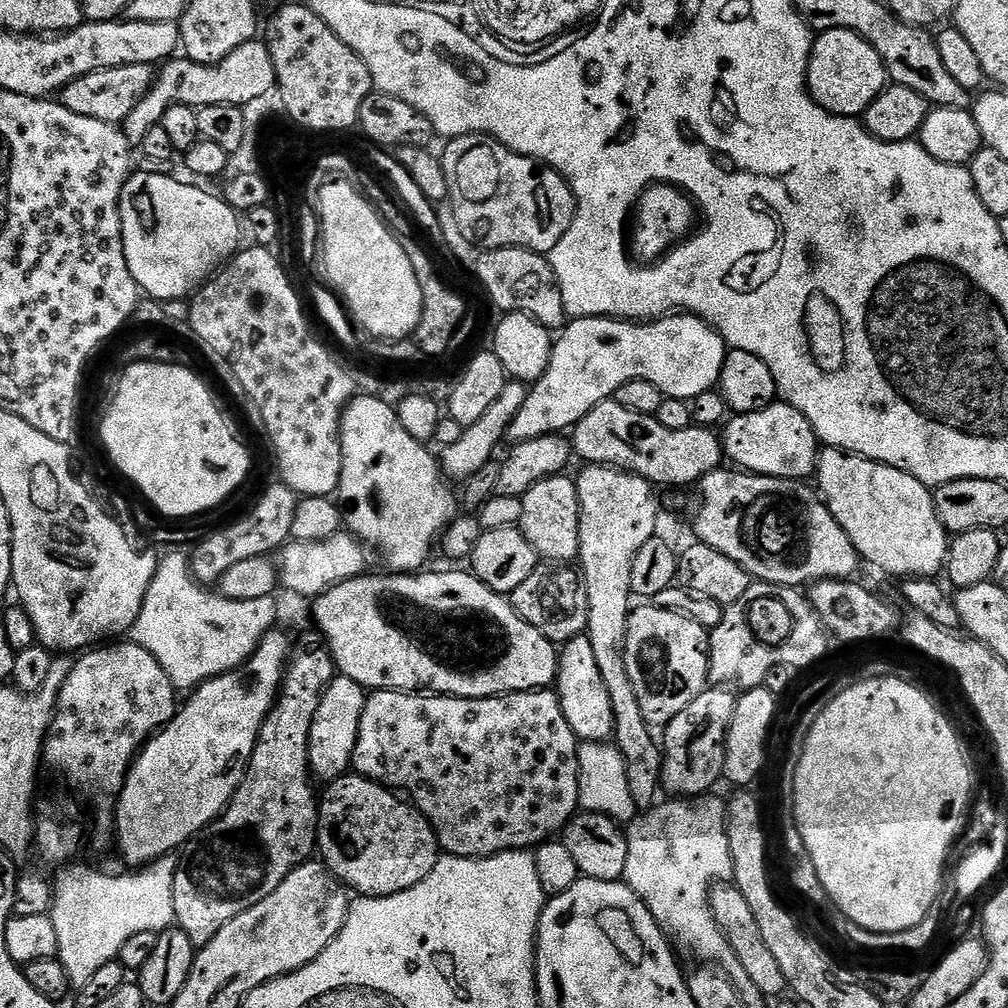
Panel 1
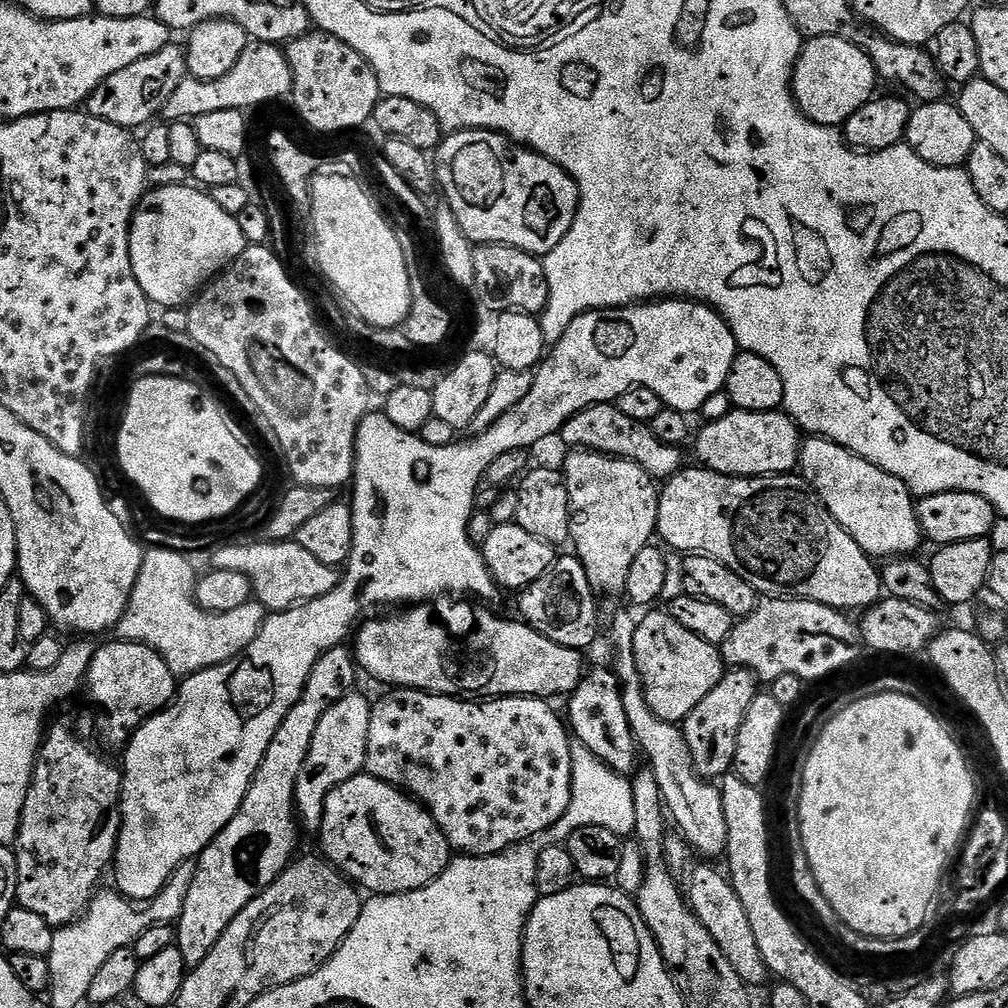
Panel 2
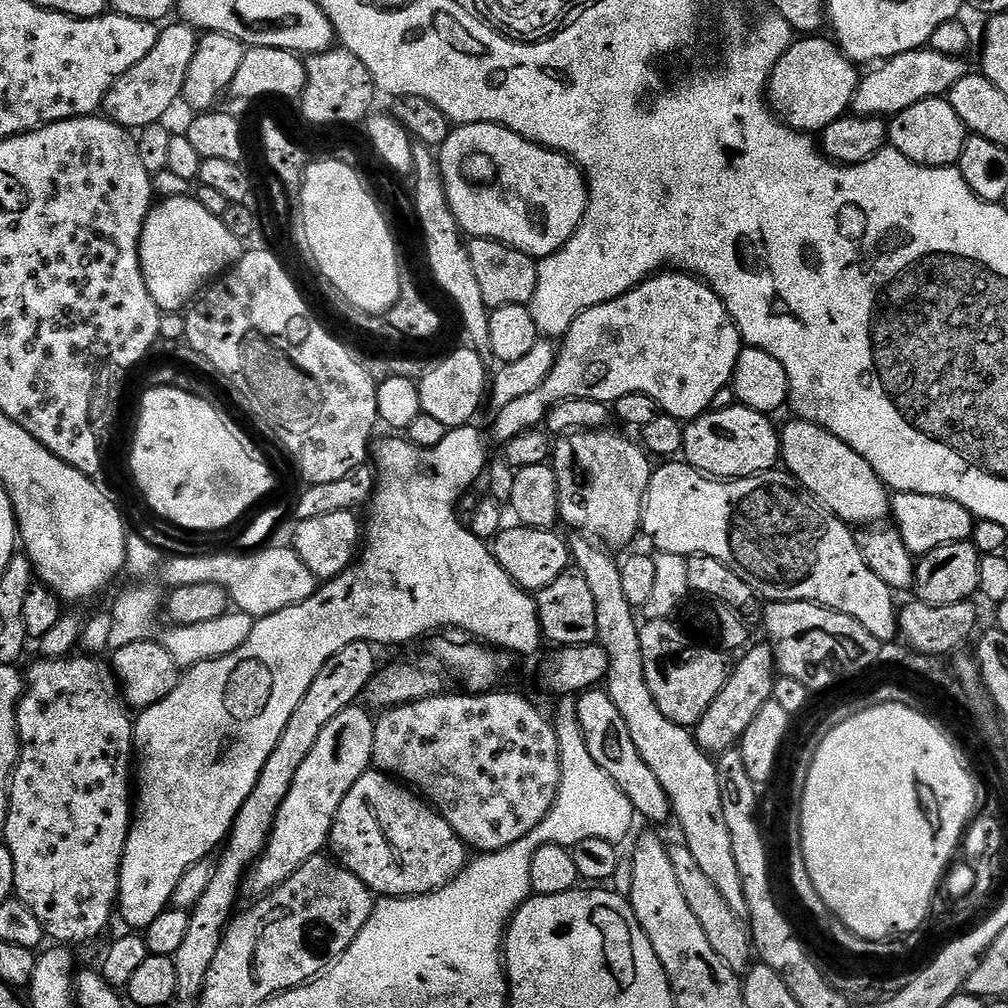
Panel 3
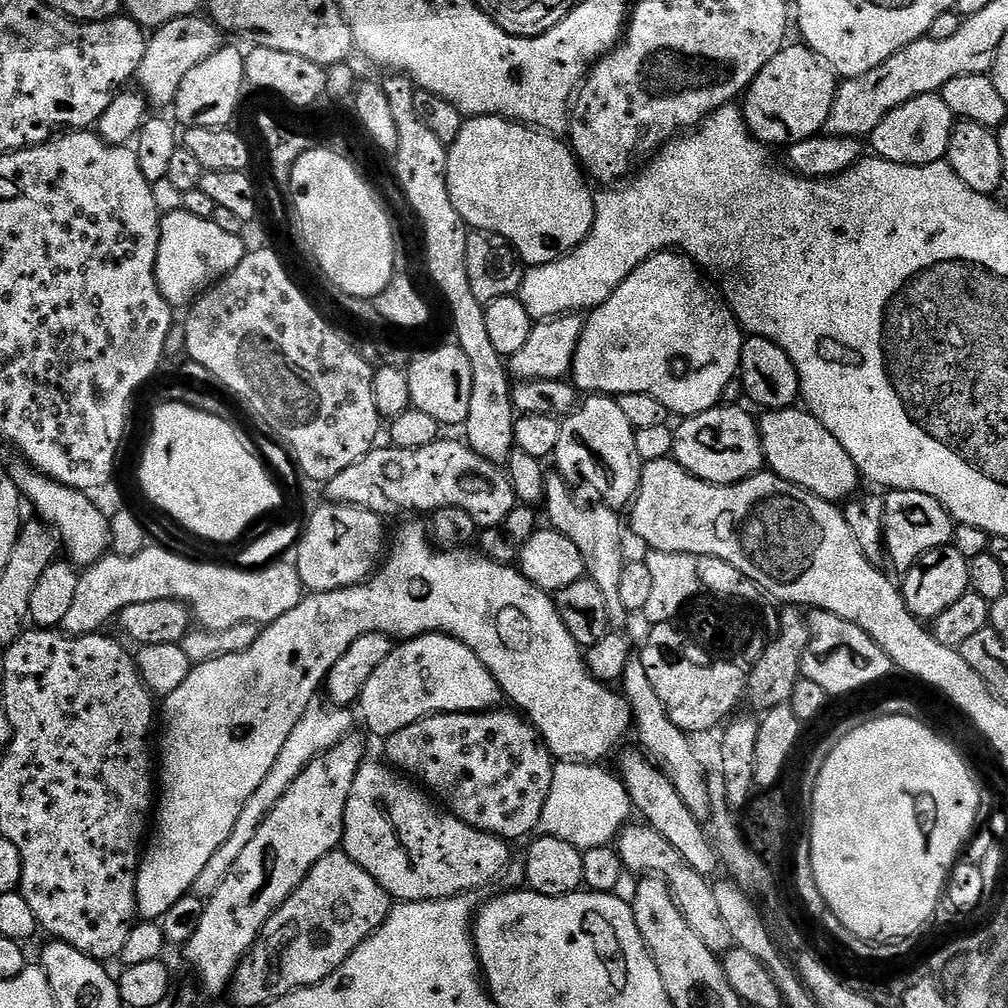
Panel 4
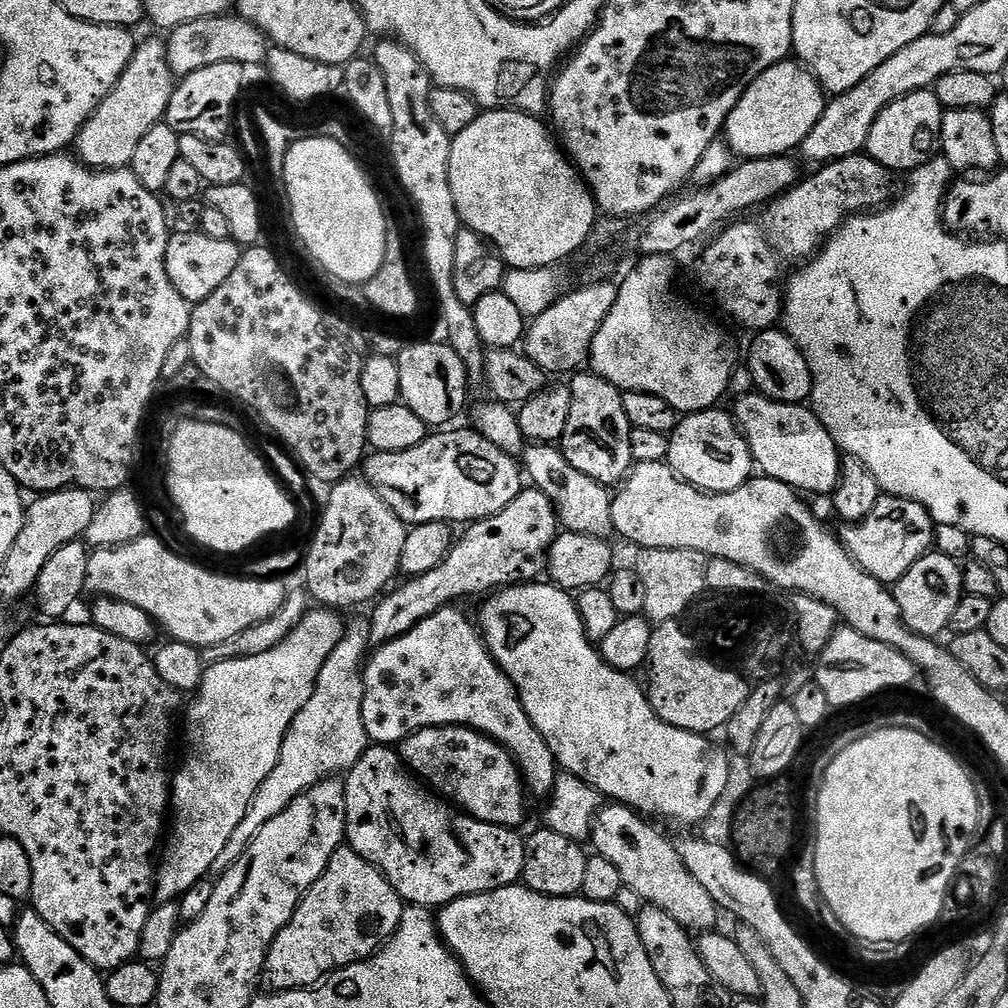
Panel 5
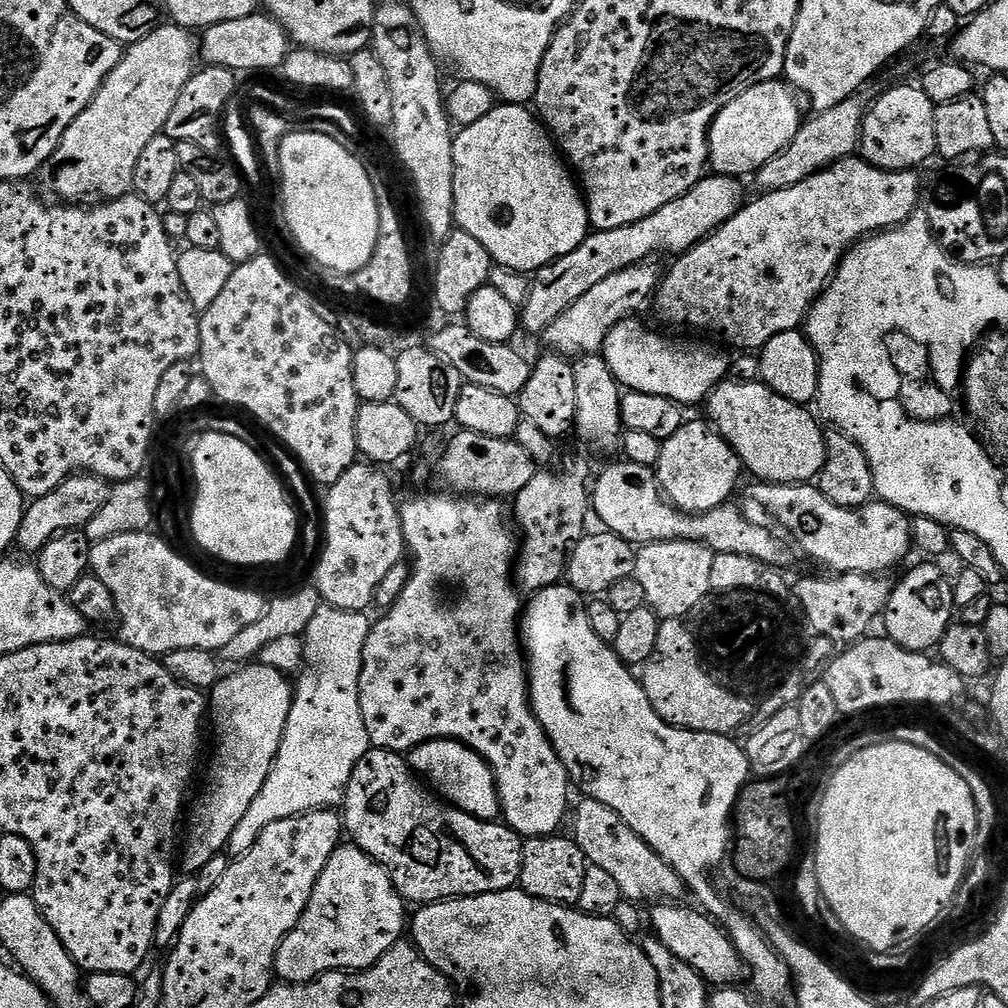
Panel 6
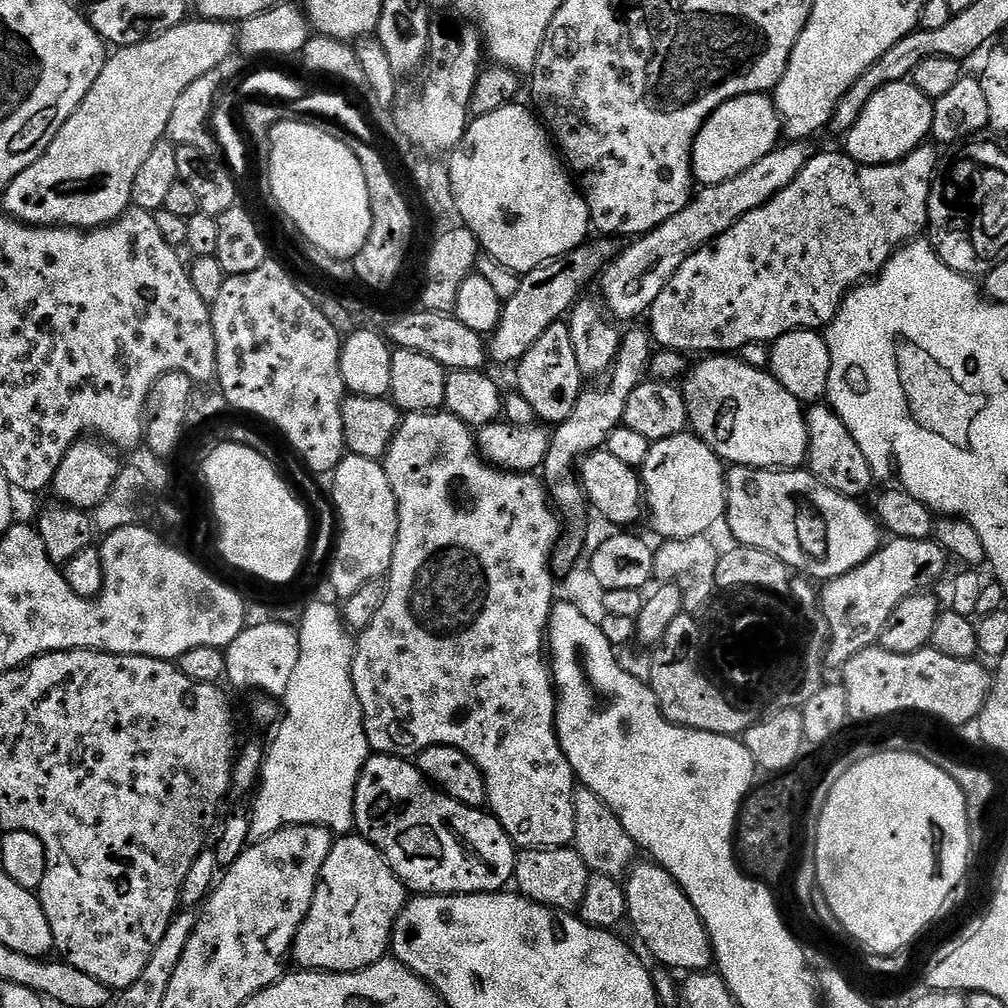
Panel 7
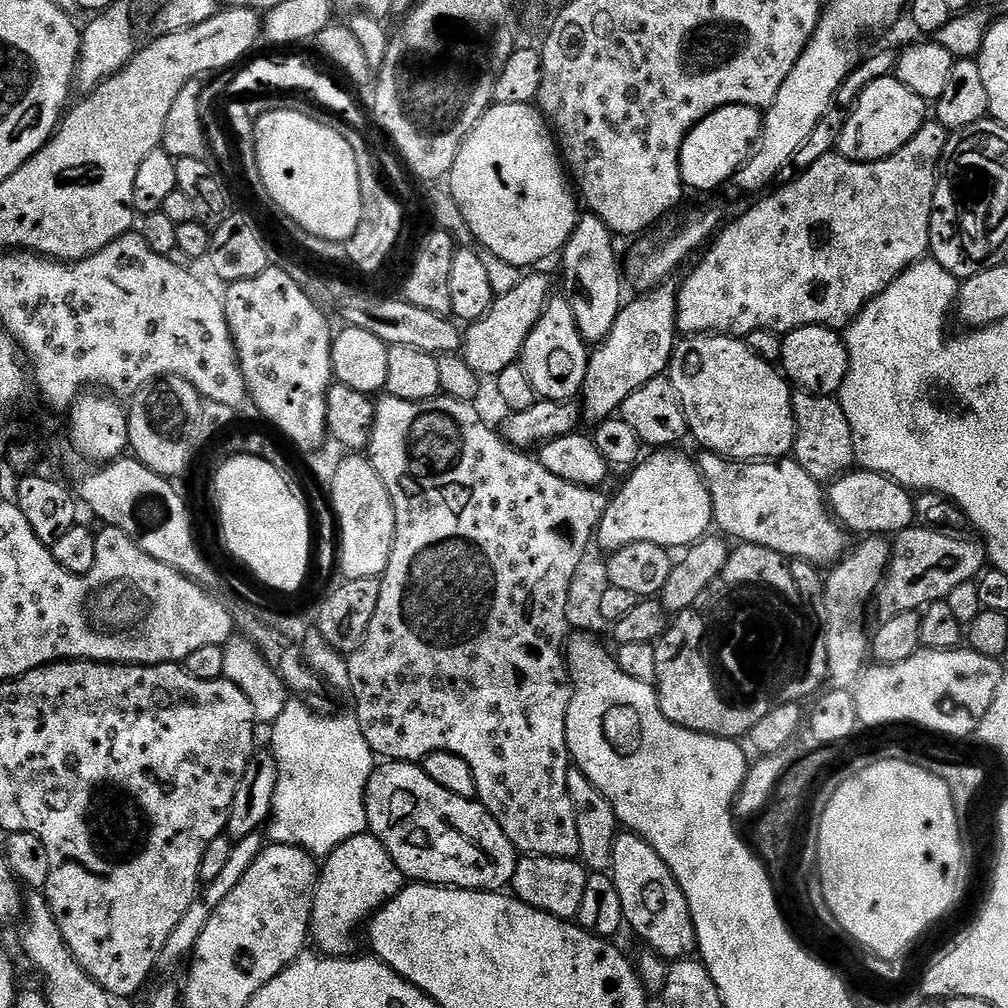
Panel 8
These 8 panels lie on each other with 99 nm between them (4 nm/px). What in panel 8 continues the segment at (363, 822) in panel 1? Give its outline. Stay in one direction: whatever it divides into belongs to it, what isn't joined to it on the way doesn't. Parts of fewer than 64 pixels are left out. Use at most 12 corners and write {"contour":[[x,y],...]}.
{"contour":[[381,763],[368,832],[418,884],[499,892],[518,853],[479,799]]}

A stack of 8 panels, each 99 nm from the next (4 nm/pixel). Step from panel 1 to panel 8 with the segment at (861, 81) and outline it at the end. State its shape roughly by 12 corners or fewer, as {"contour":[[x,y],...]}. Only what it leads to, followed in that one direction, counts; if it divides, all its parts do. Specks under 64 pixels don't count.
{"contour":[[731,104],[680,151],[685,189],[712,192],[748,163],[761,109]]}

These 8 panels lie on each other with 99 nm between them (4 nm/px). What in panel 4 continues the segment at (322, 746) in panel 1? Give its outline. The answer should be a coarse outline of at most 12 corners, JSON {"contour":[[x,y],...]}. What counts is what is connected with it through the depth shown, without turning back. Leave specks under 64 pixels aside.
{"contour":[[364,740],[311,760],[182,952],[229,991],[268,919],[343,845]]}

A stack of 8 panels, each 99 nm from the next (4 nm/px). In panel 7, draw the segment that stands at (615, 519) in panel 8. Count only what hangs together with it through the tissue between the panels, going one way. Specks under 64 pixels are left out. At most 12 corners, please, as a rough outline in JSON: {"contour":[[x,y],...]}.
{"contour":[[685,430],[642,469],[652,528],[711,533],[728,511],[726,464]]}

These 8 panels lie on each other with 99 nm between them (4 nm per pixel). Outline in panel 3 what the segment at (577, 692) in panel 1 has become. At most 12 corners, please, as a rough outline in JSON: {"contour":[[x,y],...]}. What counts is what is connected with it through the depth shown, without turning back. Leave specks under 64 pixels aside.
{"contour":[[604,690],[578,699],[590,756],[636,814],[660,824],[672,804]]}

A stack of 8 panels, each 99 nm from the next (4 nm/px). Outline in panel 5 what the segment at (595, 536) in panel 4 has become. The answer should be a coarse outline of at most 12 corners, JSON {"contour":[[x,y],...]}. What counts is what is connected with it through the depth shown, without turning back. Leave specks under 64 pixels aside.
{"contour":[[551,444],[522,468],[565,532],[613,535],[613,493]]}

